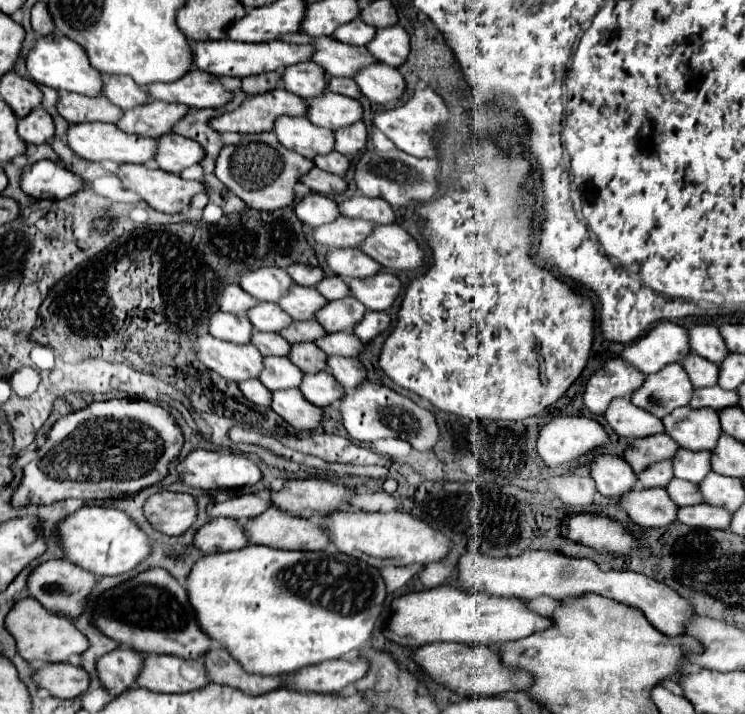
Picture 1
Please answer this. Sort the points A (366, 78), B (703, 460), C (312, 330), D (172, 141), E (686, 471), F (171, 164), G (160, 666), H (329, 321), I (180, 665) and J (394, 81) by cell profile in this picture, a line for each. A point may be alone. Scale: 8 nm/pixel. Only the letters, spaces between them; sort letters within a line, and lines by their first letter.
A J
B E
C
D F
G I
H

